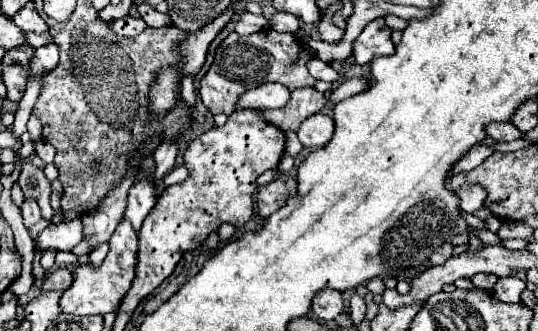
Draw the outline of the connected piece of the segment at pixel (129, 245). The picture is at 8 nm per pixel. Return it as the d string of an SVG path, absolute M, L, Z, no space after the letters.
M120 221L118 229L110 237L110 253L100 267L94 265L80 265L74 269L74 283L70 289L60 297L60 309L68 315L106 315L116 311L122 297L130 289L136 269L136 253L138 253L138 235L128 221Z

